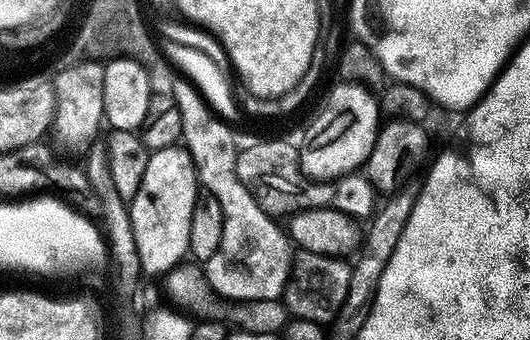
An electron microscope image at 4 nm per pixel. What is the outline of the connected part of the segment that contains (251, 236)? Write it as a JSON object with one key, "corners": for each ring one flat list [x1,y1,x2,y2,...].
{"corners":[[175,75,170,86,170,97,176,102,180,114,187,121,195,120,202,124,202,128,187,127,183,131,181,143,187,152,194,159,194,167,198,170,199,185,209,195,220,202,220,210,224,210,224,234,220,238,220,246,212,258,204,262,207,282,210,284,210,291,218,298,226,302,239,302,243,300,279,300,283,299,286,283,290,277,290,265,292,263,292,241,284,231,275,217,269,216,252,198,252,194,244,182,236,174,236,162,238,161,239,145,235,140,236,132,226,123,222,117,217,116,211,108,207,108,206,100,190,85,189,80,185,80,180,75]]}

